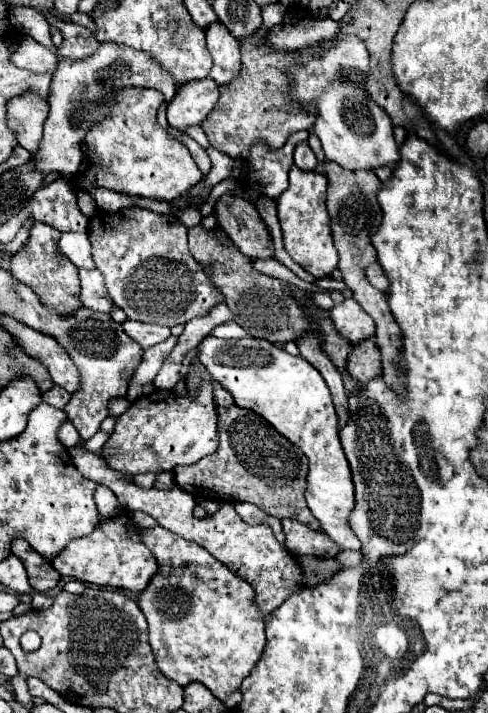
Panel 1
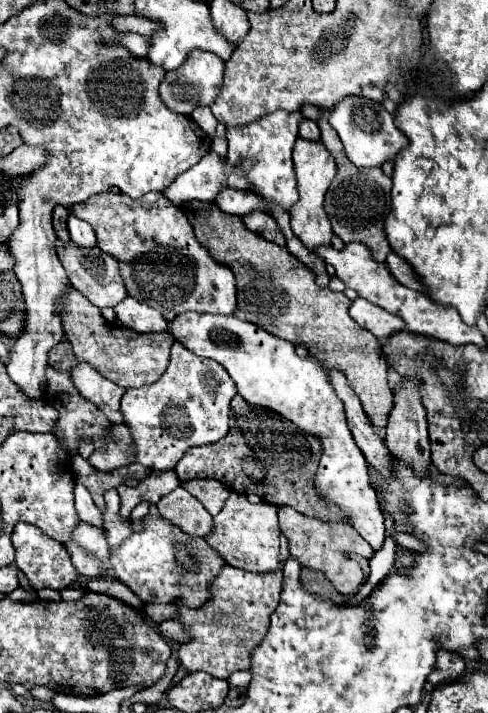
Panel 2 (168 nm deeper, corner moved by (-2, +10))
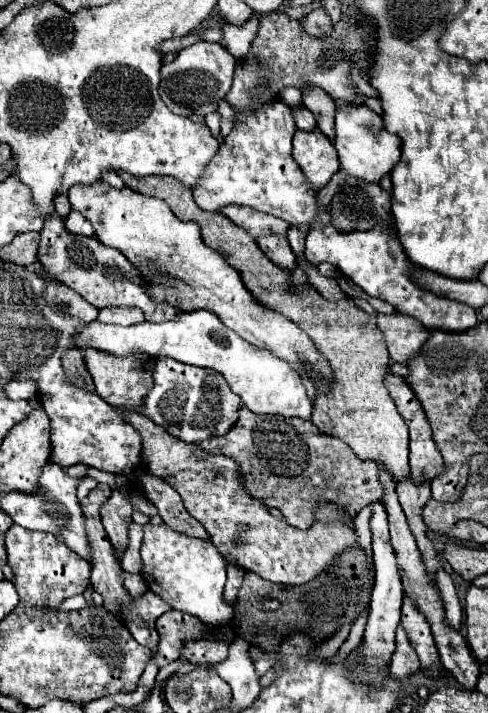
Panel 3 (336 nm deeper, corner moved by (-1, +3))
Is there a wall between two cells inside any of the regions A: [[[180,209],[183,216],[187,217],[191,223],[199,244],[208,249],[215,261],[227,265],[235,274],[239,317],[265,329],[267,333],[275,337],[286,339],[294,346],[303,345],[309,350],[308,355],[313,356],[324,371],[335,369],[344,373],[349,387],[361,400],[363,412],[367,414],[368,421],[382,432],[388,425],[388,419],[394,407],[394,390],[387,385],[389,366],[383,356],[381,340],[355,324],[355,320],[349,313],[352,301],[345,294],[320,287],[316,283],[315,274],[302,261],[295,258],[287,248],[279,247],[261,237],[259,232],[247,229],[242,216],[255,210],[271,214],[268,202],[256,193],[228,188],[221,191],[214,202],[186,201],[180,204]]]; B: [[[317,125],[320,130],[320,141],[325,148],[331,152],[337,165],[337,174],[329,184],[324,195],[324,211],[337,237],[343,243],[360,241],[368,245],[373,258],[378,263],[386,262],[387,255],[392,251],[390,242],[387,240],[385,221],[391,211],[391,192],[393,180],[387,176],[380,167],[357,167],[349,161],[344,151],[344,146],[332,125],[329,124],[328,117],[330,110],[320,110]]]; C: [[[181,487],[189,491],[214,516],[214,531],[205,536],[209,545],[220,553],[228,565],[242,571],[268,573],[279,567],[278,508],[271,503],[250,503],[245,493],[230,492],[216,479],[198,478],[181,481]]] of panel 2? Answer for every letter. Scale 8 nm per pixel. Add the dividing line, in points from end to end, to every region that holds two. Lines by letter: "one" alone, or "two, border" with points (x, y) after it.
A: two, border (213, 202), (224, 211), (241, 216)
B: one
C: two, border (230, 492), (222, 508), (214, 516)

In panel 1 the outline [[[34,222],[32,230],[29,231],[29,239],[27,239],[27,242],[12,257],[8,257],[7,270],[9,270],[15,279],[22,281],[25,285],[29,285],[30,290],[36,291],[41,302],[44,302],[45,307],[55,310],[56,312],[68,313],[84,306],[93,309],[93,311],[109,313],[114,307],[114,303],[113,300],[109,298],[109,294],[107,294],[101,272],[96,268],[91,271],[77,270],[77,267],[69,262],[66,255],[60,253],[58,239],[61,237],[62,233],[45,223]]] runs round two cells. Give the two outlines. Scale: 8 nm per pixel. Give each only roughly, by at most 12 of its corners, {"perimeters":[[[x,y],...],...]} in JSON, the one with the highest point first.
{"perimeters":[[[34,222],[7,270],[60,313],[82,306],[62,233]],[[78,270],[82,306],[109,313],[114,307],[101,272]]]}

